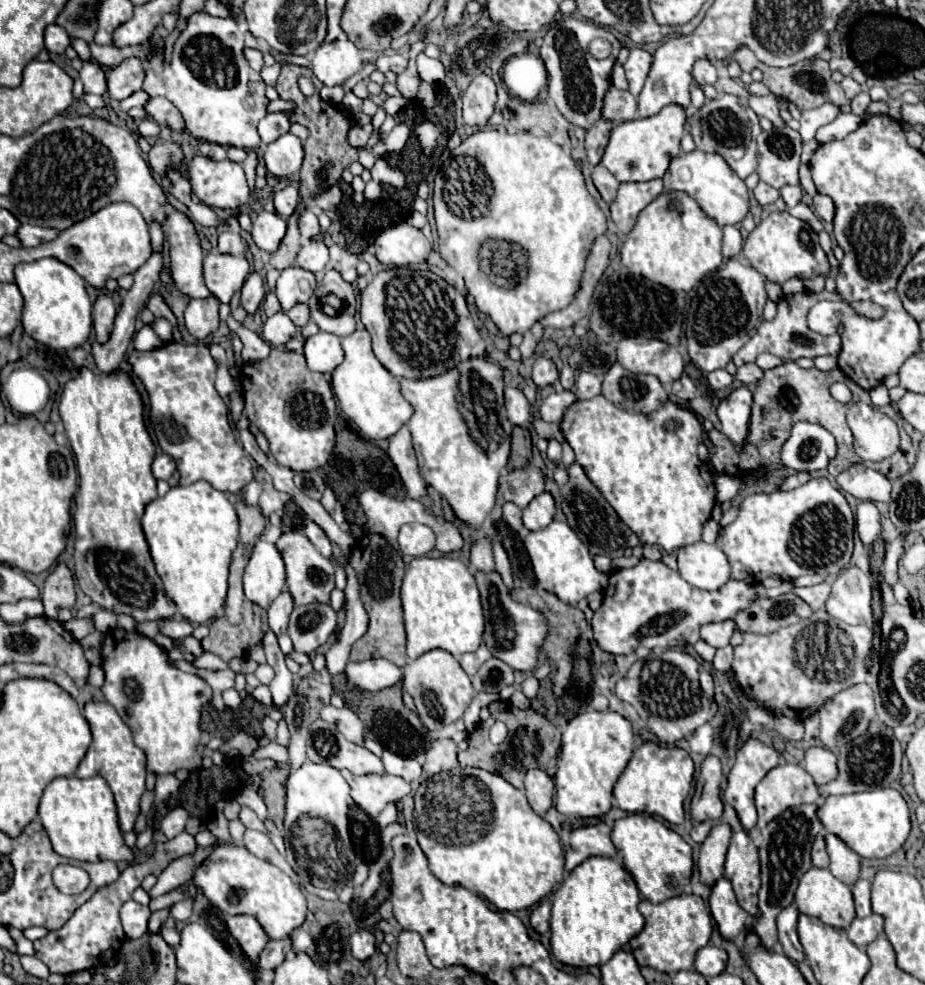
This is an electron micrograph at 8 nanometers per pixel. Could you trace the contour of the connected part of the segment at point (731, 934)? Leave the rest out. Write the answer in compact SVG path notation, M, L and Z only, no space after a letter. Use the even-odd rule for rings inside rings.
M721 878L713 888L711 888L711 898L709 898L709 908L711 916L717 922L717 928L721 936L729 942L735 940L735 936L745 932L745 920L749 914L737 904L733 886L729 880Z

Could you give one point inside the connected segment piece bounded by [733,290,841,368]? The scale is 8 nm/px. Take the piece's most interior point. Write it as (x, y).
(788, 336)

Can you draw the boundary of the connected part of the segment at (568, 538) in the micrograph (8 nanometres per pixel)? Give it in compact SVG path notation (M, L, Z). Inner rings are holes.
M553 520L551 526L547 526L543 530L527 532L523 542L525 542L525 548L529 552L533 572L537 576L537 584L543 590L553 592L555 596L559 596L563 602L575 606L579 600L587 598L591 592L605 590L607 574L595 570L593 556L589 554L587 546L577 538L577 534L565 522ZM539 534L543 534L543 538L539 538Z

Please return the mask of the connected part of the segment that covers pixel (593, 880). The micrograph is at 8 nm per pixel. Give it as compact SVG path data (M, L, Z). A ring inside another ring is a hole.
M593 856L579 864L553 892L553 908L551 908L551 952L553 956L567 966L573 968L589 968L589 966L603 966L615 952L619 952L631 938L635 938L643 926L645 918L637 910L641 902L639 890L635 880L625 872L619 858L601 858Z

